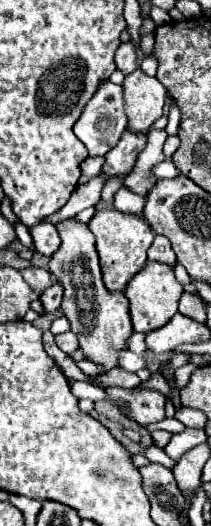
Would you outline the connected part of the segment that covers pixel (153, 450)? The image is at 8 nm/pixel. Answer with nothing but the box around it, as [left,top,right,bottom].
[143,446,175,468]

